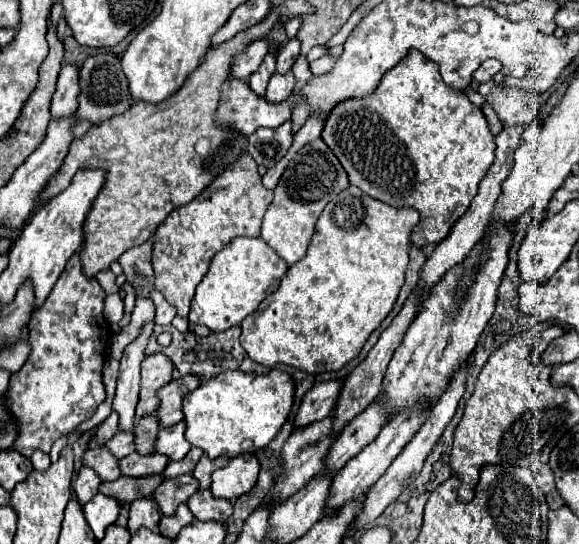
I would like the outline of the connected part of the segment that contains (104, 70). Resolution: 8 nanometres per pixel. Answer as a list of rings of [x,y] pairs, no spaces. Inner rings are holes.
[[[102,50],[96,56],[86,58],[86,62],[80,66],[80,88],[82,92],[78,96],[76,116],[78,120],[90,120],[92,126],[124,114],[132,106],[132,94],[128,94],[128,78],[122,72],[120,56],[110,50]]]

